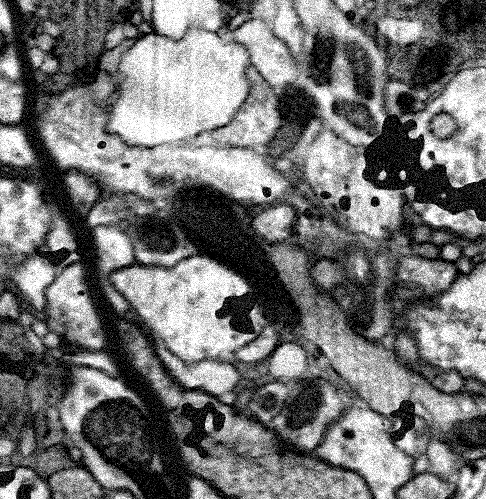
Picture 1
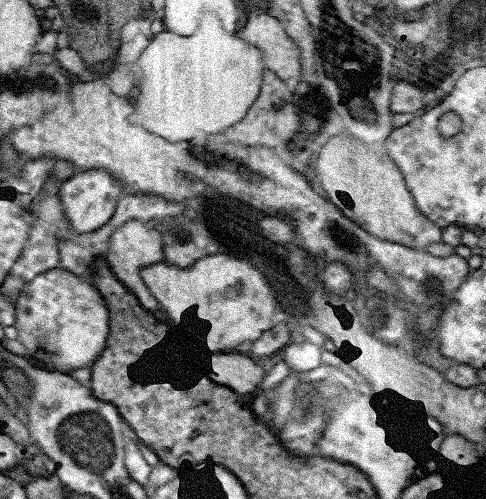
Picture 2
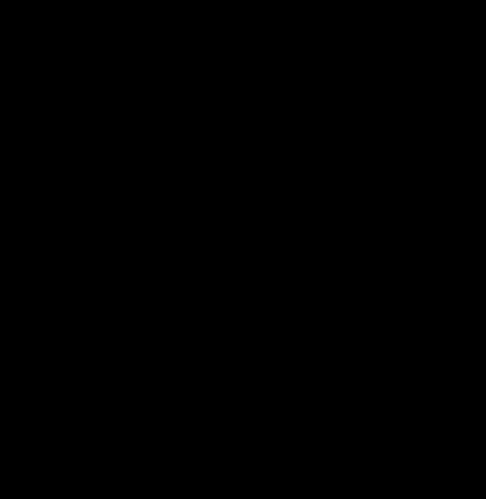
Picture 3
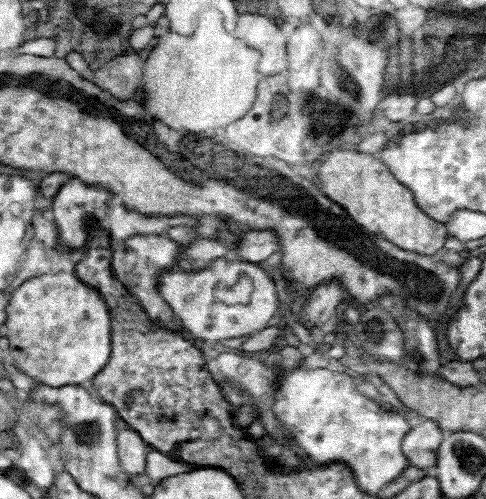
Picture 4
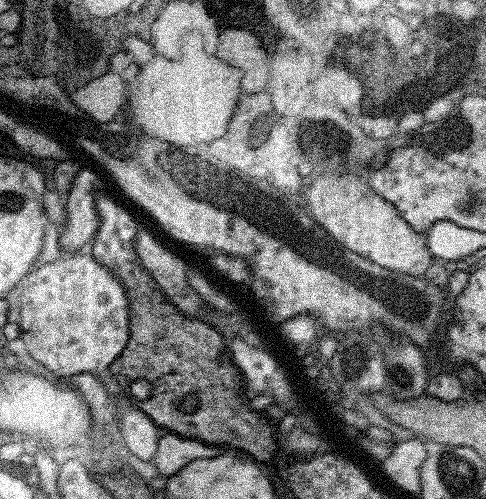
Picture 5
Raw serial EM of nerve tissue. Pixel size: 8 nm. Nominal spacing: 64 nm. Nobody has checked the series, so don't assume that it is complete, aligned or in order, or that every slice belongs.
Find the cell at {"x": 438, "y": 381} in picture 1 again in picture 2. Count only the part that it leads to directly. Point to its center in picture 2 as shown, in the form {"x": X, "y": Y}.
{"x": 463, "y": 376}

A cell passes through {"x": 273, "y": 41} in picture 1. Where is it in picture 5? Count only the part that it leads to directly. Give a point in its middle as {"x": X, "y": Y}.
{"x": 239, "y": 47}

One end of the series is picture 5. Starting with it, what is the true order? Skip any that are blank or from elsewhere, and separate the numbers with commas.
5, 4, 2, 1

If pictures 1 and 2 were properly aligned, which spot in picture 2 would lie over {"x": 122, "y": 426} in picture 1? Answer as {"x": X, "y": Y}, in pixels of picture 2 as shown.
{"x": 91, "y": 435}

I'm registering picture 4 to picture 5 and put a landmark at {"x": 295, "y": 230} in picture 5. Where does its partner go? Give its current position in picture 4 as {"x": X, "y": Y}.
{"x": 313, "y": 211}

